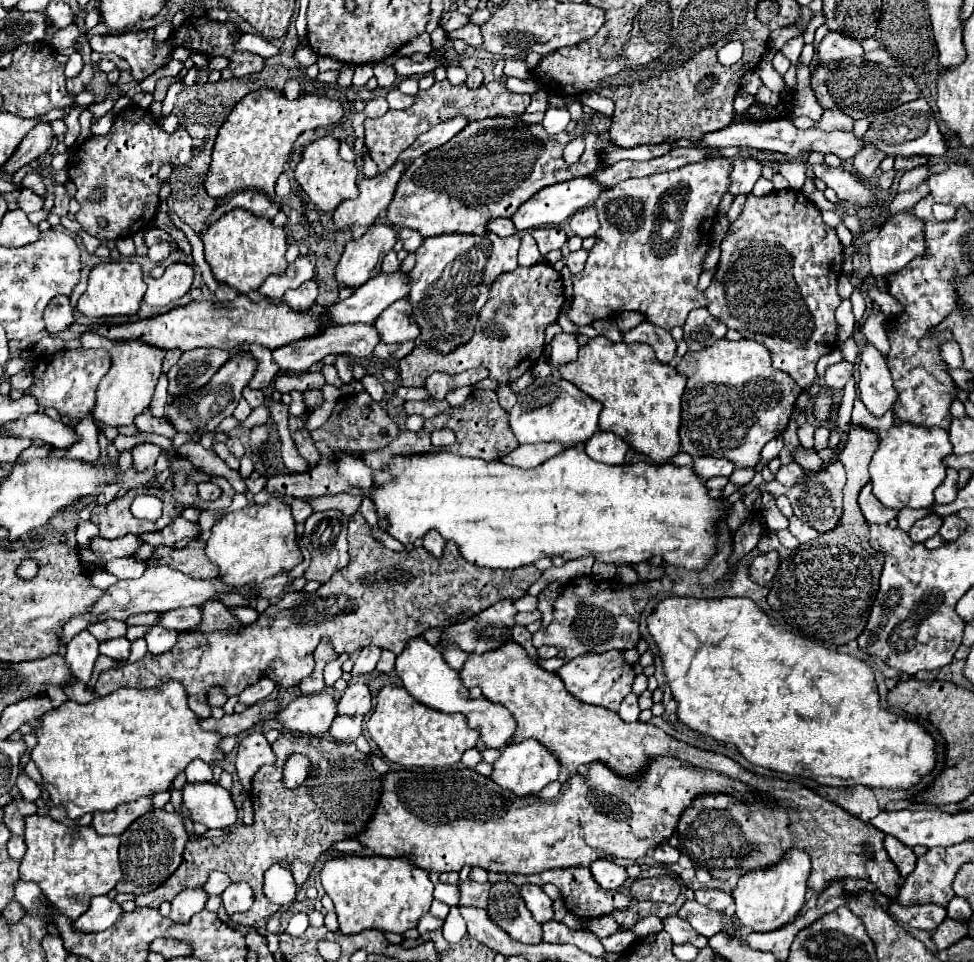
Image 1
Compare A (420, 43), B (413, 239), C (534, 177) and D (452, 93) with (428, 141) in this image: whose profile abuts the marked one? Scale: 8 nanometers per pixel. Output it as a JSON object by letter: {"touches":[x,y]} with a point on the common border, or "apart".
{"A":"apart","B":"apart","C":{"touches":[438,146]},"D":{"touches":[429,129]}}

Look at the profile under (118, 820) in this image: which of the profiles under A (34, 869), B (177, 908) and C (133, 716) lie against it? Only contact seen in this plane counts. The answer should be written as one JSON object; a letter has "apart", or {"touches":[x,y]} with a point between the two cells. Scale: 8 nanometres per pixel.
{"A":{"touches":[103,834]},"B":"apart","C":{"touches":[125,802]}}

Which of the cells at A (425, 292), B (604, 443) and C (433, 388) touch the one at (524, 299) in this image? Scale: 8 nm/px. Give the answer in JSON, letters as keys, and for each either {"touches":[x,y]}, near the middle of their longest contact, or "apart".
{"A":{"touches":[475,323]},"B":"apart","C":{"touches":[456,373]}}

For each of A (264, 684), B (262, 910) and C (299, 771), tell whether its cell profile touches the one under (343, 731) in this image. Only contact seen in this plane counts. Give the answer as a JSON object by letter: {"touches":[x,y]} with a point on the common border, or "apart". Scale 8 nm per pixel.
{"A":"apart","B":{"touches":[339,741]},"C":"apart"}

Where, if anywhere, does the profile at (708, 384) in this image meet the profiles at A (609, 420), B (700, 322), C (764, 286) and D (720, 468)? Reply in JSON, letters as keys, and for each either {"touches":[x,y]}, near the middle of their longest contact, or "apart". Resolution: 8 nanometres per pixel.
{"A":{"touches":[681,404]},"B":{"touches":[708,346]},"C":{"touches":[771,361]},"D":{"touches":[717,457]}}

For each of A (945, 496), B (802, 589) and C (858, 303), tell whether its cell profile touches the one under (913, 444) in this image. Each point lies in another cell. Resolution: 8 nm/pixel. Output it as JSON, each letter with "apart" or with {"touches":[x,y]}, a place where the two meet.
{"A":{"touches":[938,486]},"B":{"touches":[872,456]},"C":"apart"}

